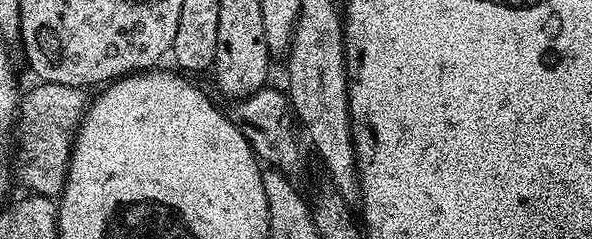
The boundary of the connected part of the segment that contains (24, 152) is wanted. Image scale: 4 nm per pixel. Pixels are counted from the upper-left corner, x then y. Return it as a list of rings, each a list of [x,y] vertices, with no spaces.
[[[39,82],[31,91],[26,91],[25,97],[19,103],[19,112],[17,115],[17,142],[19,138],[19,170],[17,166],[17,178],[28,186],[32,195],[44,194],[47,198],[58,199],[59,195],[63,192],[63,185],[67,179],[67,165],[71,163],[71,147],[75,145],[75,135],[79,133],[79,124],[83,120],[84,114],[87,113],[89,105],[89,94],[84,87],[70,86],[69,84],[53,84],[52,82]]]

